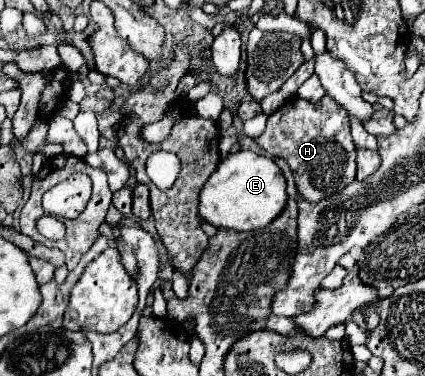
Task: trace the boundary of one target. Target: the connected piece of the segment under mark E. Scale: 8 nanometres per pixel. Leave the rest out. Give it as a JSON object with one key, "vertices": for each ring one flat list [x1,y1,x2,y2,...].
{"vertices":[[251,150,229,154,219,162,199,192,199,214,217,228,249,232,271,224,287,206,287,180,269,158]]}

